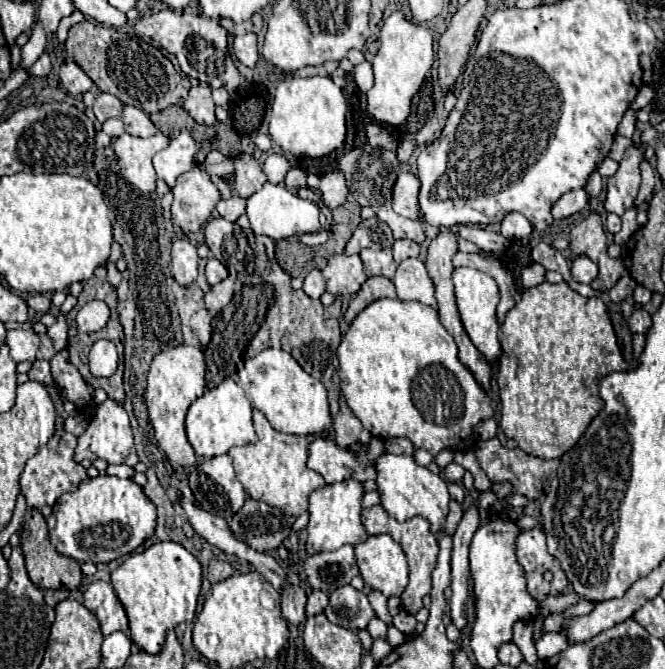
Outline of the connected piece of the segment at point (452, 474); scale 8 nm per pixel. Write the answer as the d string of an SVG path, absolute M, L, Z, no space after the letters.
M449 463L449 465L443 469L445 479L447 479L447 481L455 481L455 483L459 483L459 481L461 481L463 473L465 473L465 469L463 469L461 465L457 465L457 463Z

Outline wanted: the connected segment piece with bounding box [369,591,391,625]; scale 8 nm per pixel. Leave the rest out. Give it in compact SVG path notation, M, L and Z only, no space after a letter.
M371 591L371 593L369 593L369 603L373 605L377 617L389 625L389 623L391 623L391 615L389 615L389 611L387 611L387 597L385 597L381 591Z

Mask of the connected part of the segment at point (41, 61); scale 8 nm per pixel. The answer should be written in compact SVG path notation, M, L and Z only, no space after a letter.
M45 51L45 53L37 59L37 63L29 69L29 73L31 73L33 77L39 77L39 75L49 75L49 71L51 71L51 59L49 59L49 53Z

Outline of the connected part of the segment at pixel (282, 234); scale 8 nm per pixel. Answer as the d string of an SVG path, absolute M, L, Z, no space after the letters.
M265 183L261 191L253 193L247 199L247 217L253 233L267 235L273 241L299 235L299 233L317 233L321 229L319 207L313 201L301 199L299 195L289 193L283 185L273 185L273 183Z

